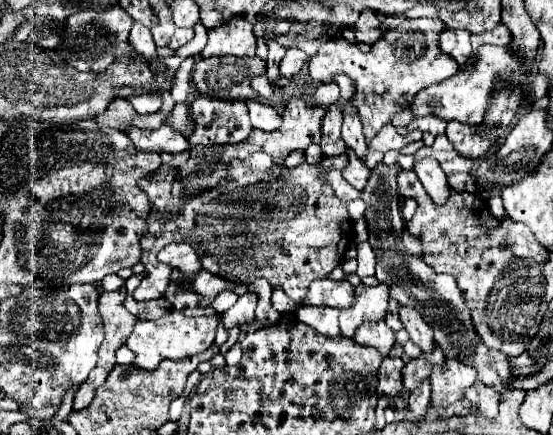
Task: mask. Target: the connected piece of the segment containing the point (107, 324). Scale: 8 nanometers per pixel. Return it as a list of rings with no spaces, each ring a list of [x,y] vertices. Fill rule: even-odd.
[[[120,289],[114,293],[104,293],[98,301],[98,311],[100,311],[102,325],[104,325],[104,341],[98,349],[96,367],[88,375],[88,381],[76,391],[72,411],[88,407],[90,399],[94,397],[94,391],[106,381],[106,375],[110,373],[112,365],[116,363],[114,351],[126,343],[134,323],[138,321],[136,315],[126,311],[124,299],[126,299],[126,289]]]

